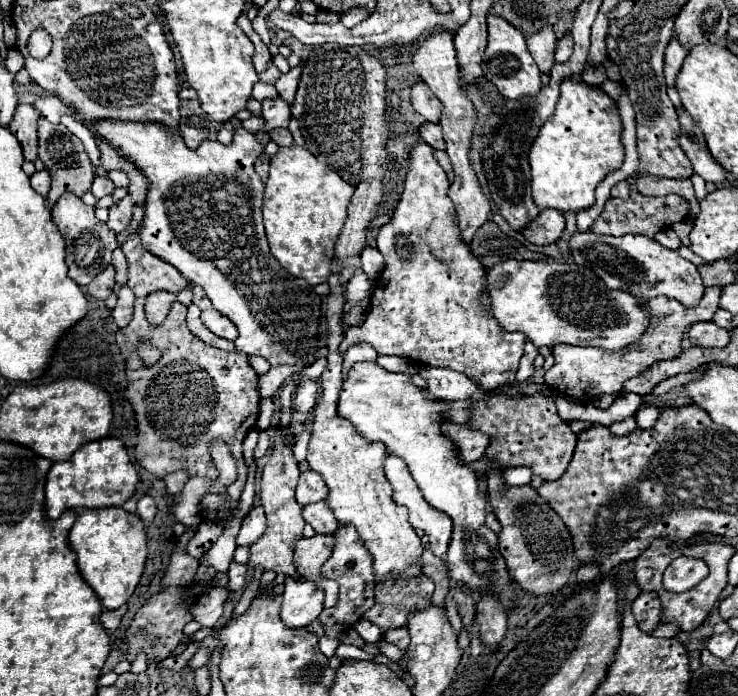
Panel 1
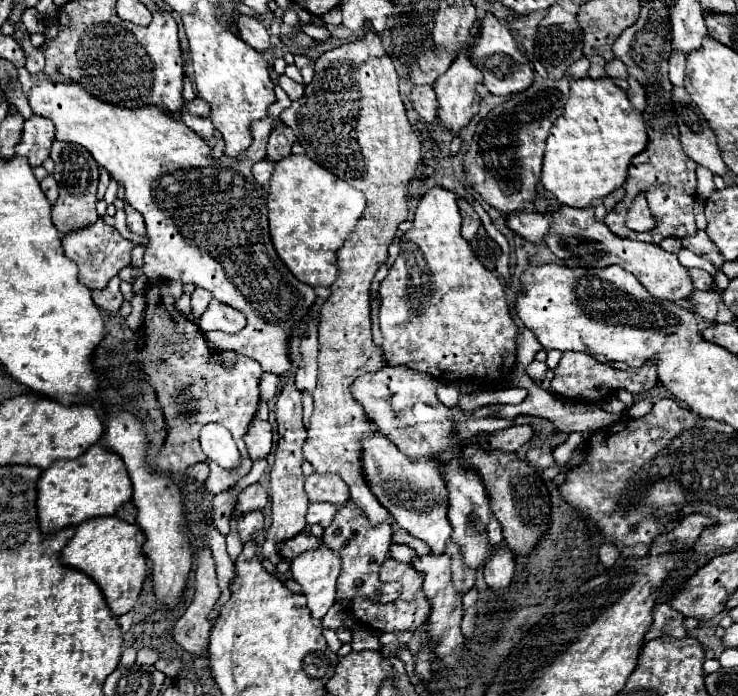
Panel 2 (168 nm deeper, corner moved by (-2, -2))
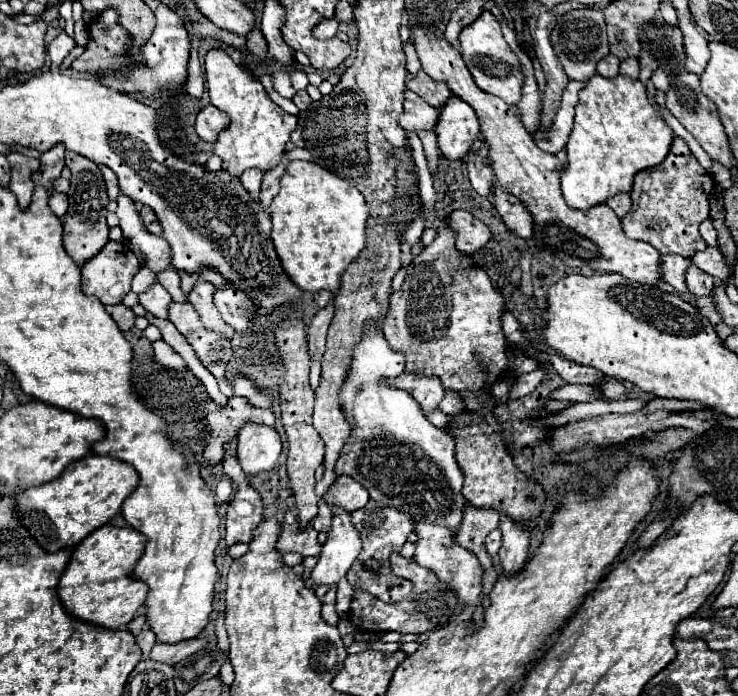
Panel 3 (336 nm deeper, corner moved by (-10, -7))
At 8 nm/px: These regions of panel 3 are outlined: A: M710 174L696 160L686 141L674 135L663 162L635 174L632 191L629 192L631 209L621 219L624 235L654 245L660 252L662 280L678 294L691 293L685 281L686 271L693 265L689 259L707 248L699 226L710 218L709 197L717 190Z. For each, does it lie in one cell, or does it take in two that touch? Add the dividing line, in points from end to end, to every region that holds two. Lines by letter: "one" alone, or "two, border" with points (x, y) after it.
A: two, border (661, 255), (664, 253), (679, 253), (688, 259)

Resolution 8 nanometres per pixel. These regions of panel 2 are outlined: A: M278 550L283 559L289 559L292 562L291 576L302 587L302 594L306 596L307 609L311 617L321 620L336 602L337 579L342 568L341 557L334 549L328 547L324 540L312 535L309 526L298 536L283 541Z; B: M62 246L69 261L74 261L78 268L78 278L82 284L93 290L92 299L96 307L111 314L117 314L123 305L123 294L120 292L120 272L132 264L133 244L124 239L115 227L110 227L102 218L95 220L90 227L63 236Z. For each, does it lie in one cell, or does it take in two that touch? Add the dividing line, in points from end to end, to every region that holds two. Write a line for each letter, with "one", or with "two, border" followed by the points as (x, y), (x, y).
A: two, border (321, 540), (320, 544), (315, 548), (305, 550), (291, 560)
B: two, border (116, 276), (104, 287), (93, 290)

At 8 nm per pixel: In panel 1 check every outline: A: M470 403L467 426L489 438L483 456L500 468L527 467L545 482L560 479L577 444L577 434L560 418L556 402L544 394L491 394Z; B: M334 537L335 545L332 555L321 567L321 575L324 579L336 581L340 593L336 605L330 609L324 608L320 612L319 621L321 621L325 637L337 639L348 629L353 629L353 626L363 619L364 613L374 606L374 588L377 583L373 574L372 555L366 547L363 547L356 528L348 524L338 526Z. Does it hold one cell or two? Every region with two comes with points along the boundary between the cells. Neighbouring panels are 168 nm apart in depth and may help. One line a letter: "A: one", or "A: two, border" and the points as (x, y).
A: one
B: one

